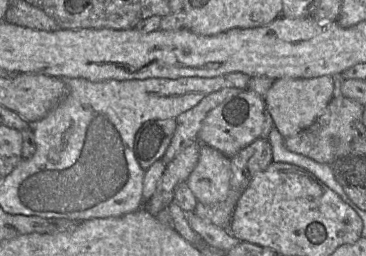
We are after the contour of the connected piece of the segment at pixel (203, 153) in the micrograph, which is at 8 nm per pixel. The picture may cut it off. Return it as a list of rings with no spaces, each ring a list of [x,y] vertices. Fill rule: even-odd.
[[[201,144],[197,165],[186,183],[198,202],[214,205],[224,201],[230,188],[230,157]]]

